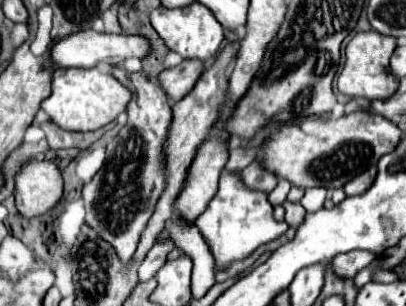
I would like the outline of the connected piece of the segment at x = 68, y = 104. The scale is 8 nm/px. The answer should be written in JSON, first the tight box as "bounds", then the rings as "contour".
{"bounds":[42,69,130,131],"contour":[[[56,69],[52,75],[52,95],[42,101],[48,117],[70,131],[96,131],[112,123],[130,101],[130,91],[114,79],[110,71],[92,69]]]}

